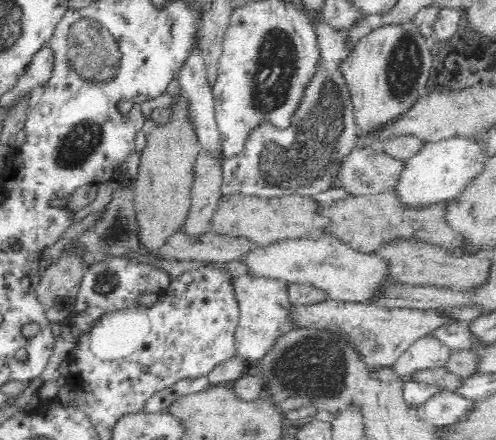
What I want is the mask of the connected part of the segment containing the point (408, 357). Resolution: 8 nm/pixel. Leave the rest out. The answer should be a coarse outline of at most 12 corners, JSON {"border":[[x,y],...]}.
{"border":[[422,337],[391,367],[400,382],[449,366],[451,352]]}

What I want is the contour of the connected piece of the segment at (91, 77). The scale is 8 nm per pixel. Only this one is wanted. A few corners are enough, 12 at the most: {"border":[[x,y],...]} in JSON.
{"border":[[95,20],[73,24],[66,68],[112,82],[122,68],[114,36]]}

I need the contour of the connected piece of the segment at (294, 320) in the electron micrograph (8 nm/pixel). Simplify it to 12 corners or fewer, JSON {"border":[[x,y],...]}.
{"border":[[234,278],[237,356],[264,361],[300,331],[291,284]]}

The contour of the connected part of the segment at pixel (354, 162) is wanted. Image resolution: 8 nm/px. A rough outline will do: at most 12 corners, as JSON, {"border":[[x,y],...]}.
{"border":[[363,145],[338,180],[352,195],[396,191],[405,160]]}

